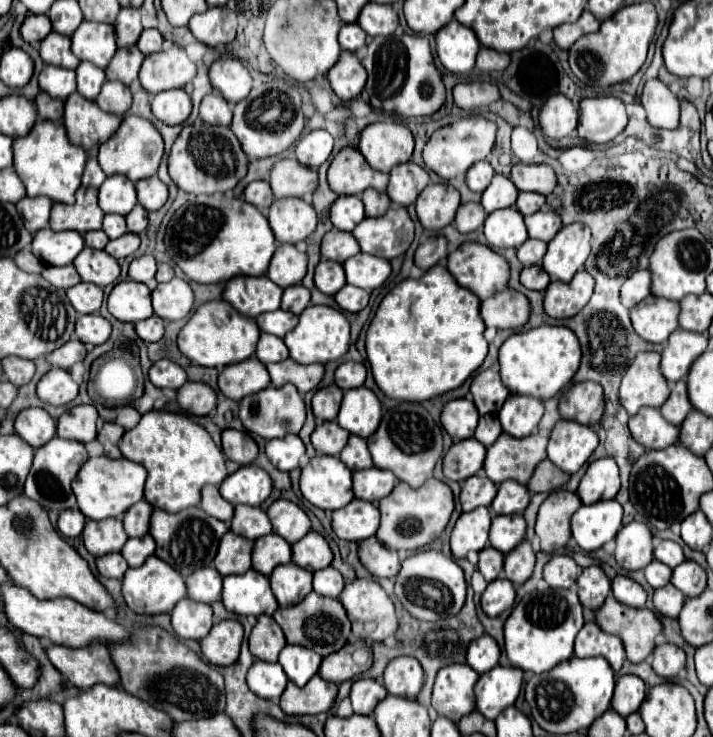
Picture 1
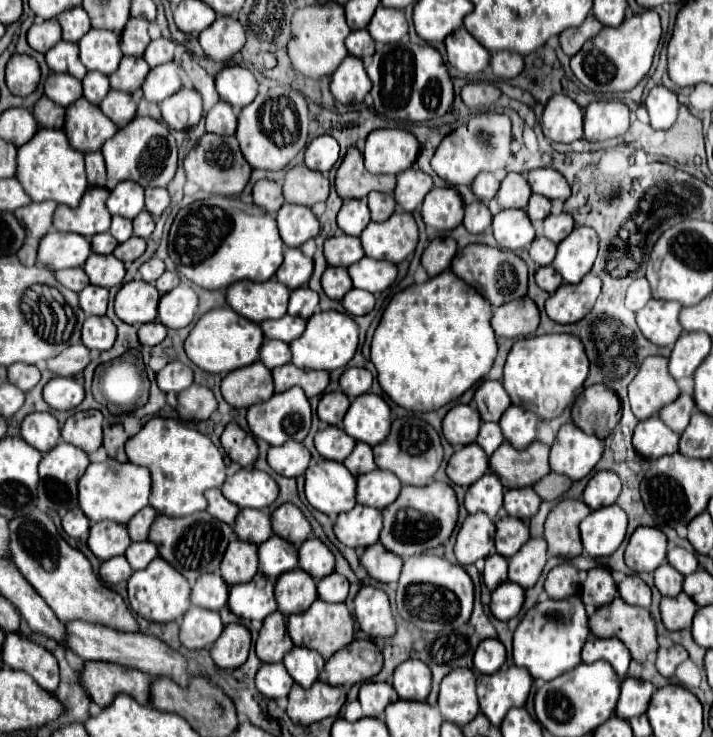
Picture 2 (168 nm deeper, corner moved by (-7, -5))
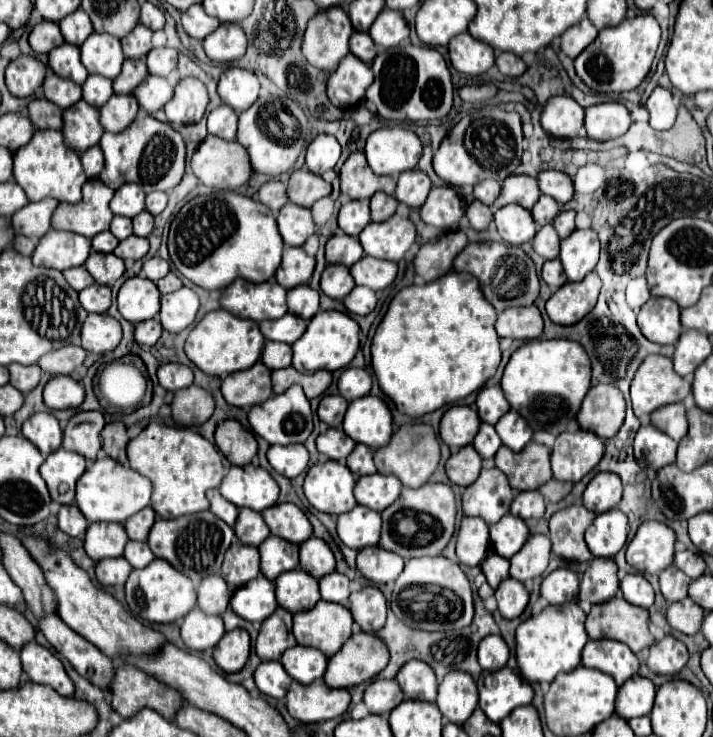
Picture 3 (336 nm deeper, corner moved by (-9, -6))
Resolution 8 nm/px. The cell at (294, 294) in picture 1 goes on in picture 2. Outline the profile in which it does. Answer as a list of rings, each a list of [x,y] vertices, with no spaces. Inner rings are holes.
[[[297,288],[291,292],[291,298],[289,298],[289,314],[307,320],[317,310],[317,304],[319,304],[317,292],[309,288]]]

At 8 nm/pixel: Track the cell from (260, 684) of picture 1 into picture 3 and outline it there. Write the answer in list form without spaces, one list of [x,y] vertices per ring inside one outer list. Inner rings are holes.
[[[263,661],[255,671],[255,683],[257,683],[259,691],[263,695],[269,695],[275,699],[285,697],[291,681],[293,679],[287,675],[287,671],[283,671],[283,665],[279,661],[275,661],[275,663]]]

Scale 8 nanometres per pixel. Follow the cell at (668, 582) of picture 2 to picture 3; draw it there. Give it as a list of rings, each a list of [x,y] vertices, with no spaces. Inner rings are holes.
[[[671,565],[665,571],[659,573],[659,585],[661,585],[661,593],[665,597],[667,603],[679,601],[683,597],[687,597],[687,587],[691,583],[691,577],[687,577],[679,567]]]

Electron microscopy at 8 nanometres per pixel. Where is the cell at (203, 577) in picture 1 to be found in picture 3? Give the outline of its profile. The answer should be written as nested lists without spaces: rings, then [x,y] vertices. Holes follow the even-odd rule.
[[[209,575],[197,587],[197,605],[205,615],[223,615],[229,607],[229,587],[221,575]]]

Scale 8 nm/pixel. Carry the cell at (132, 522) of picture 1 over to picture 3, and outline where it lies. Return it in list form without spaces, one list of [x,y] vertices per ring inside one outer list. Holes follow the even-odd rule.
[[[145,507],[143,511],[131,515],[131,519],[127,519],[125,523],[125,531],[129,535],[129,539],[133,541],[147,541],[149,529],[155,523],[155,511],[151,507]]]

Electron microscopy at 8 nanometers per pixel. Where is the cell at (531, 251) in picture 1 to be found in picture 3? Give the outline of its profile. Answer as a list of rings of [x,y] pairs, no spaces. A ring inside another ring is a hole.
[[[553,225],[541,227],[537,235],[533,237],[533,249],[543,257],[543,259],[555,259],[559,255],[559,235]]]

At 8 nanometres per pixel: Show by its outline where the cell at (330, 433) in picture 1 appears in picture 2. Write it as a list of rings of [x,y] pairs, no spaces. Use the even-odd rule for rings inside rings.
[[[327,426],[315,434],[315,448],[323,458],[343,462],[353,452],[355,440],[349,438],[349,434],[345,434],[339,426]]]

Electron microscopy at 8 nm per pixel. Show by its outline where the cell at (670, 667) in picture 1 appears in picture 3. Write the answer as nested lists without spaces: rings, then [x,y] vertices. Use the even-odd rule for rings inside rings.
[[[665,635],[661,641],[655,641],[649,647],[645,665],[653,673],[673,677],[687,665],[687,659],[689,659],[687,647],[673,635]]]

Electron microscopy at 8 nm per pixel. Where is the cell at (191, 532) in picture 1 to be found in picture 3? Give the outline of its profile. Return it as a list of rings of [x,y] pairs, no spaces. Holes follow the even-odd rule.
[[[199,511],[193,515],[183,515],[177,519],[159,519],[151,527],[149,535],[149,547],[155,557],[169,561],[177,571],[187,575],[195,585],[213,573],[219,573],[219,567],[223,563],[223,555],[231,545],[233,529],[221,521],[211,511]]]

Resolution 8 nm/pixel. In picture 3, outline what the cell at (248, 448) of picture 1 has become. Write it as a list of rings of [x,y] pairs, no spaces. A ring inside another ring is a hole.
[[[225,419],[217,425],[215,443],[231,465],[249,465],[257,455],[255,435],[241,427],[235,419]]]

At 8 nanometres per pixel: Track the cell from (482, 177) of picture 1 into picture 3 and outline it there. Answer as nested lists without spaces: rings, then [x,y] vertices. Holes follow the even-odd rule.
[[[487,179],[487,181],[479,183],[479,185],[475,185],[475,199],[479,199],[485,205],[493,205],[495,199],[499,197],[499,191],[501,191],[499,181]]]

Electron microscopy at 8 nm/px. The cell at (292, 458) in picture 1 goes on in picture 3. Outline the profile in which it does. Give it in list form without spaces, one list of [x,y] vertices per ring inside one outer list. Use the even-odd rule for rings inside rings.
[[[293,443],[293,445],[287,445],[287,447],[271,445],[269,451],[267,451],[267,459],[269,459],[271,467],[277,473],[293,479],[293,477],[297,477],[307,467],[309,453],[299,443]]]

